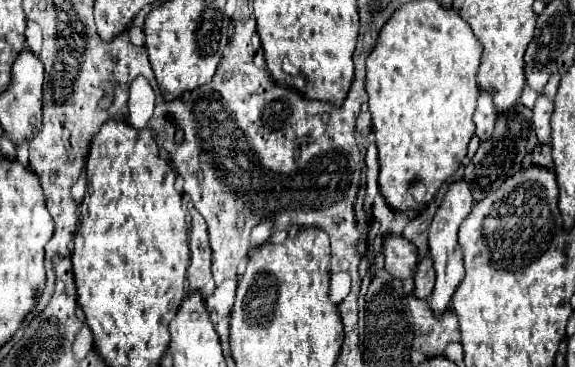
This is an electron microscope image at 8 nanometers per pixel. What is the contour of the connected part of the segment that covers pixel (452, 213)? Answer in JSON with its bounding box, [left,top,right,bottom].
[428,179,474,313]

